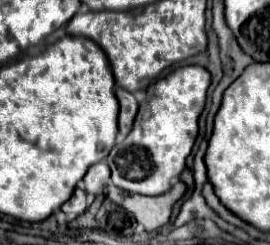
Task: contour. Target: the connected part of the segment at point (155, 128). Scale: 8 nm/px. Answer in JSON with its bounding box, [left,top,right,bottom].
[107,65,211,195]

